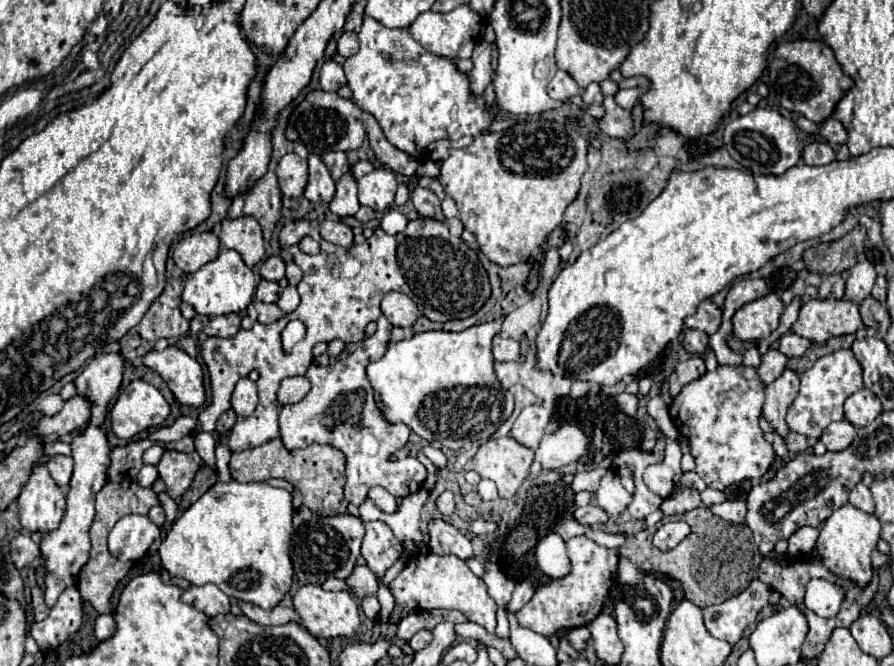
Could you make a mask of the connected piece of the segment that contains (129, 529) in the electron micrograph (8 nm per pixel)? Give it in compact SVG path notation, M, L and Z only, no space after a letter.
M125 515L109 533L109 551L121 561L137 561L159 535L161 529L145 515Z

